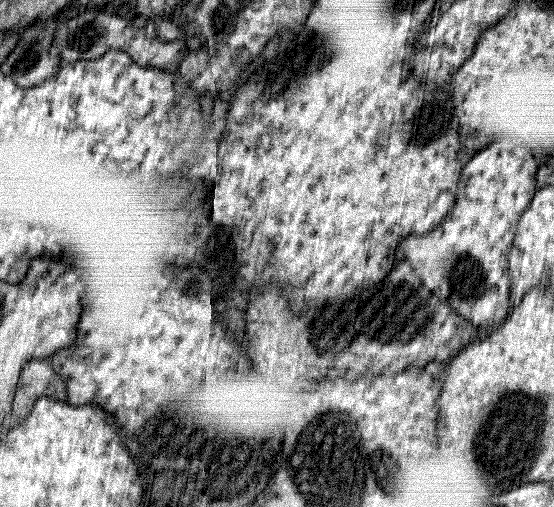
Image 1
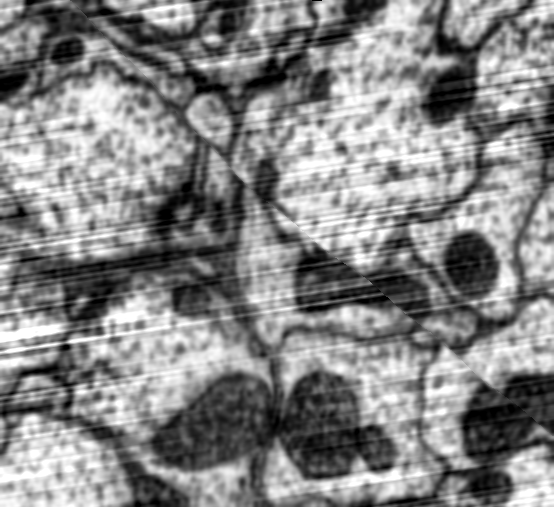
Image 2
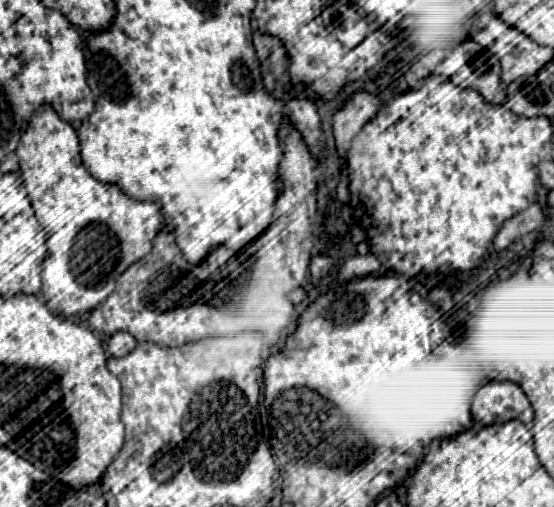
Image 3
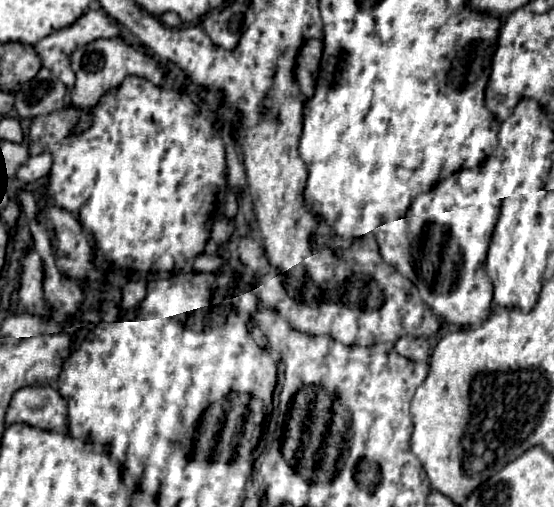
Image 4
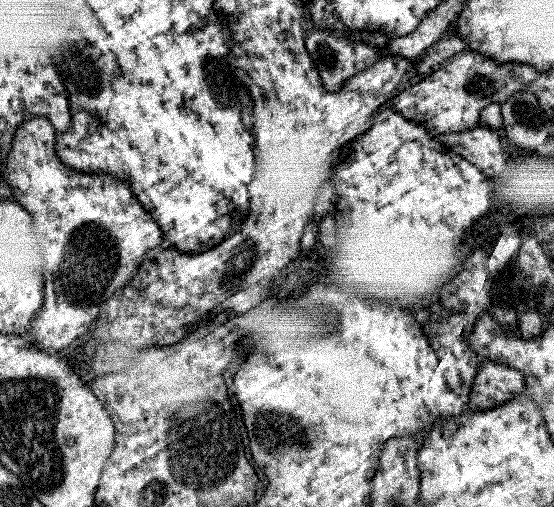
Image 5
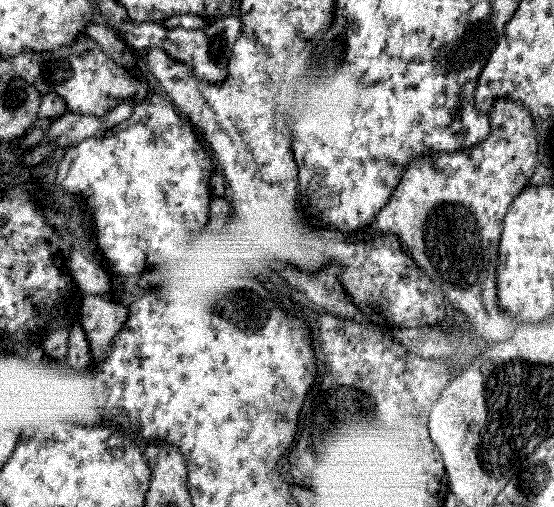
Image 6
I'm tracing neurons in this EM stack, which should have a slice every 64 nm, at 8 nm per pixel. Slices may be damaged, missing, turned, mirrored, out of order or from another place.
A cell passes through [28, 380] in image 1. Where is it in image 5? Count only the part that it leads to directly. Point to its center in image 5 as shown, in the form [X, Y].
[496, 384]

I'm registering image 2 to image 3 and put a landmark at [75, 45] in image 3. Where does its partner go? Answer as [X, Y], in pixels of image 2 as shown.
[488, 55]

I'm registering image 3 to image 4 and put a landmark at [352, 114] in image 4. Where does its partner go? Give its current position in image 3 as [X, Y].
[221, 119]

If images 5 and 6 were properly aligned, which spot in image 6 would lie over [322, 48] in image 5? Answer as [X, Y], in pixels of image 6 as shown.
[221, 32]

